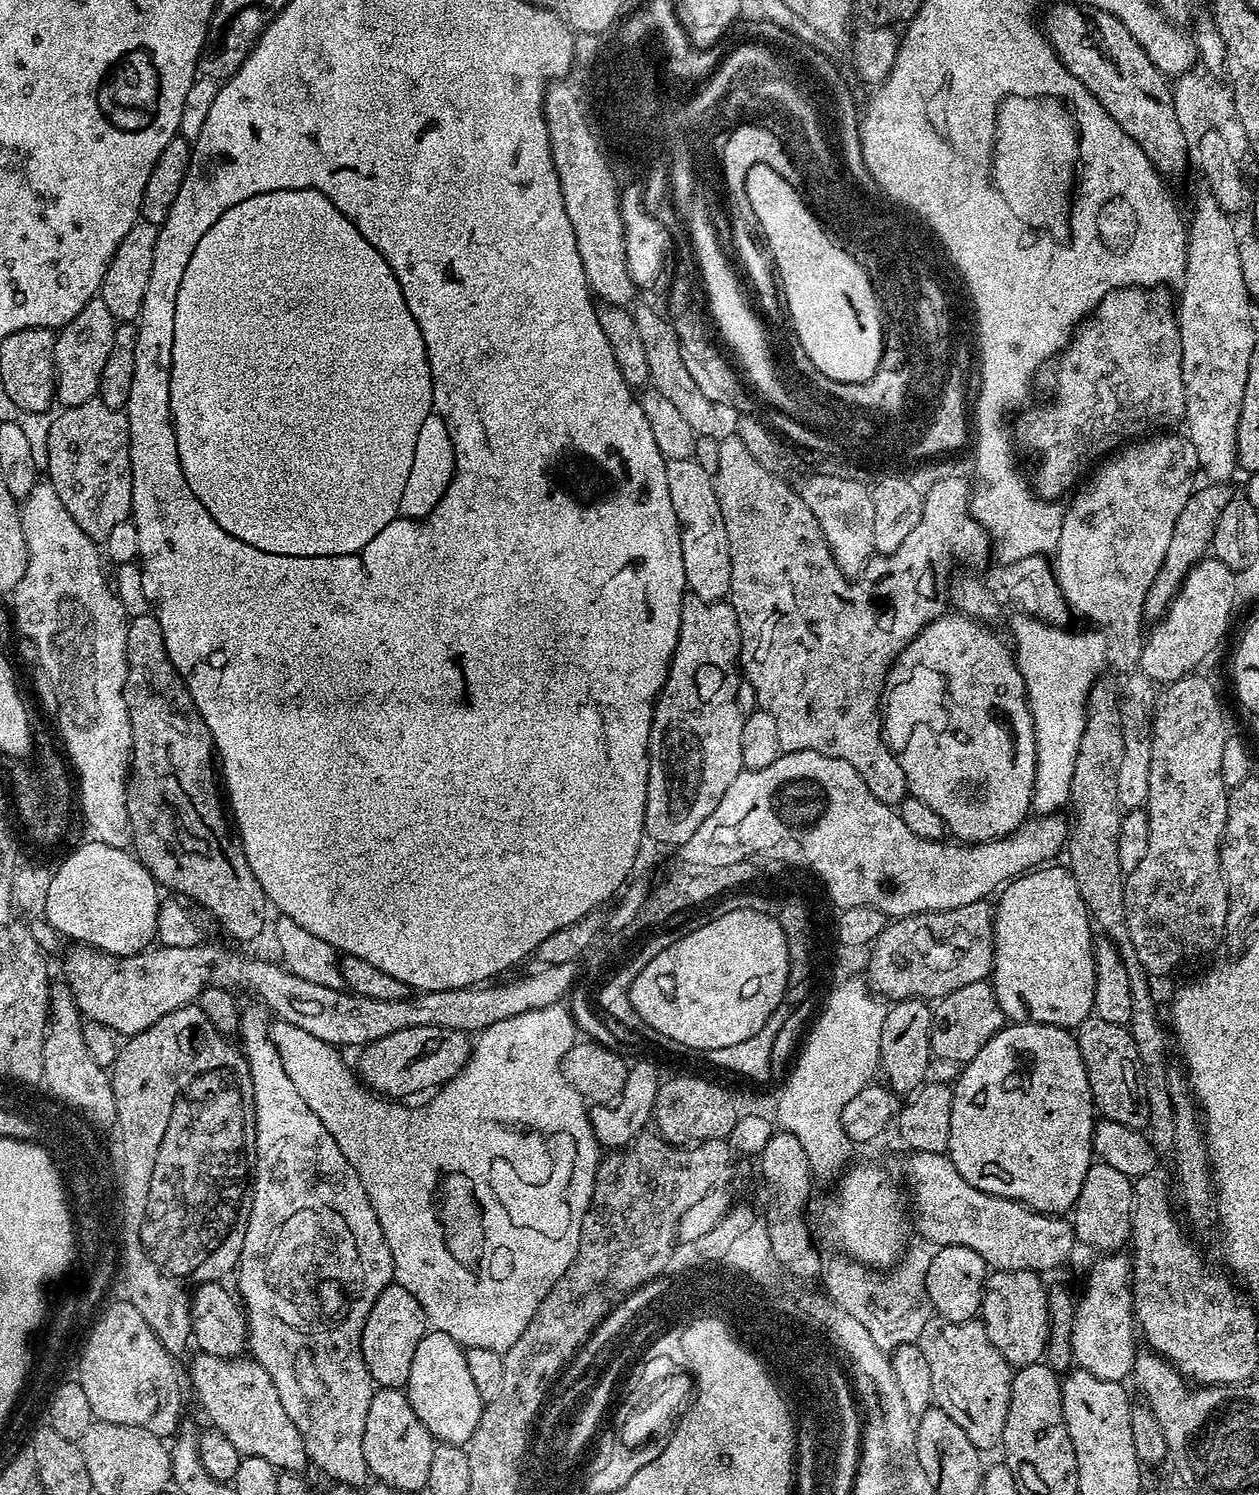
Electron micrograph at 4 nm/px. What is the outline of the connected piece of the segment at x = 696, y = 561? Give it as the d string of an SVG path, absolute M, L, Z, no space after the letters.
M678 458L666 463L666 482L670 490L670 506L678 518L680 537L682 538L682 566L688 583L687 591L691 595L706 601L722 600L730 590L730 542L726 538L726 522L722 522L722 506L718 506L718 494L714 476L706 473L696 459Z

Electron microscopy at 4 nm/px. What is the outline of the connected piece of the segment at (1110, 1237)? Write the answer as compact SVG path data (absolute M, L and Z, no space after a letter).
M1096 1162L1078 1190L1076 1204L1070 1213L1070 1223L1077 1241L1088 1248L1097 1248L1100 1254L1116 1254L1129 1243L1132 1234L1132 1180L1114 1166Z

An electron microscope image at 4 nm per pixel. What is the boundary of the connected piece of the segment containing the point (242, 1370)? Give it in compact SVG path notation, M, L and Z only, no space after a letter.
M201 1351L195 1355L188 1372L186 1368L186 1376L192 1379L192 1388L205 1414L212 1419L211 1427L230 1438L241 1456L266 1458L278 1470L303 1473L310 1461L302 1434L286 1414L282 1398L278 1398L278 1390L263 1366L255 1358L227 1360Z

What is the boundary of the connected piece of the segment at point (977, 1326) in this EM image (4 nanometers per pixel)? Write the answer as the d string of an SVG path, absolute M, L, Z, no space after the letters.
M931 1318L925 1322L918 1343L930 1370L935 1407L950 1414L976 1448L987 1450L995 1444L997 1447L1004 1438L1014 1368L1002 1358L1002 1354L998 1354L983 1323L976 1318L966 1322Z

